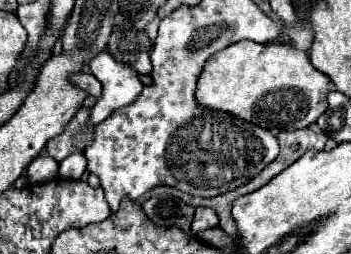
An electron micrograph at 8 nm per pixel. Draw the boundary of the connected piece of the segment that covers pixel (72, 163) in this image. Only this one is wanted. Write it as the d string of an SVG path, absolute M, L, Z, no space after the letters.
M83 152L69 154L65 160L59 162L59 176L65 180L79 180L85 172L85 166L87 166L87 160Z

